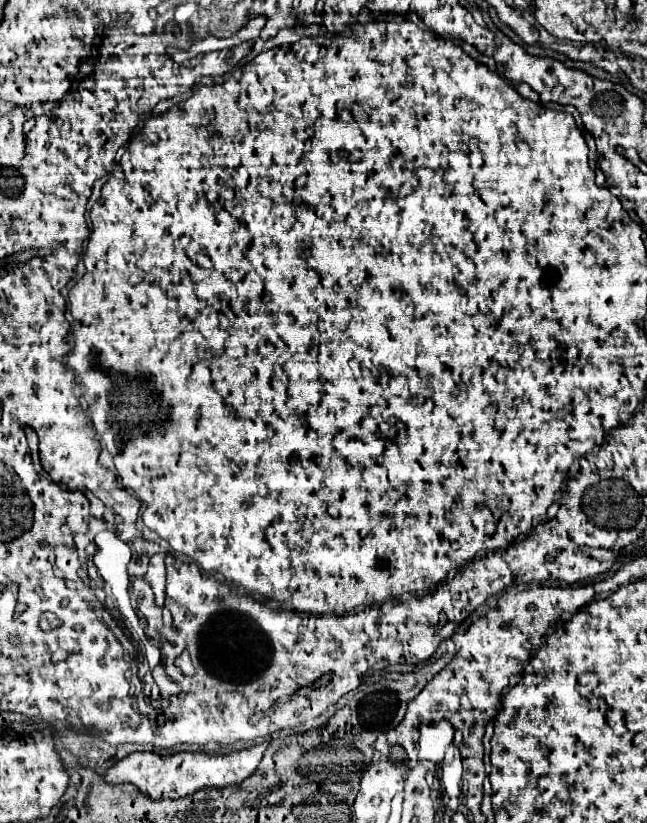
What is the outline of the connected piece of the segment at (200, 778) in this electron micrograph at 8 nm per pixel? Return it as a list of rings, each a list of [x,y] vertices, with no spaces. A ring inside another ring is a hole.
[[[262,742],[258,746],[252,746],[248,750],[232,752],[226,756],[212,756],[212,754],[200,754],[200,752],[182,752],[182,754],[170,754],[170,756],[158,756],[152,752],[134,752],[122,760],[118,760],[114,766],[110,766],[104,774],[104,780],[108,784],[134,784],[142,794],[146,794],[150,800],[180,800],[186,796],[192,796],[194,792],[202,788],[224,788],[234,786],[246,780],[258,766],[268,742]]]

